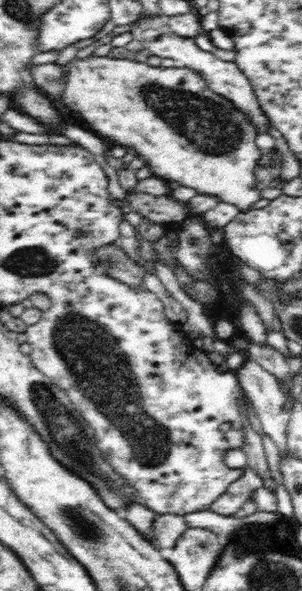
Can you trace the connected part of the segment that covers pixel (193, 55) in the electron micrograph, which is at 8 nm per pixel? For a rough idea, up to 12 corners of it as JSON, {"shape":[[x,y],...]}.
{"shape":[[166,17],[129,31],[151,55],[199,73],[258,133],[272,126],[236,62],[176,35]]}

